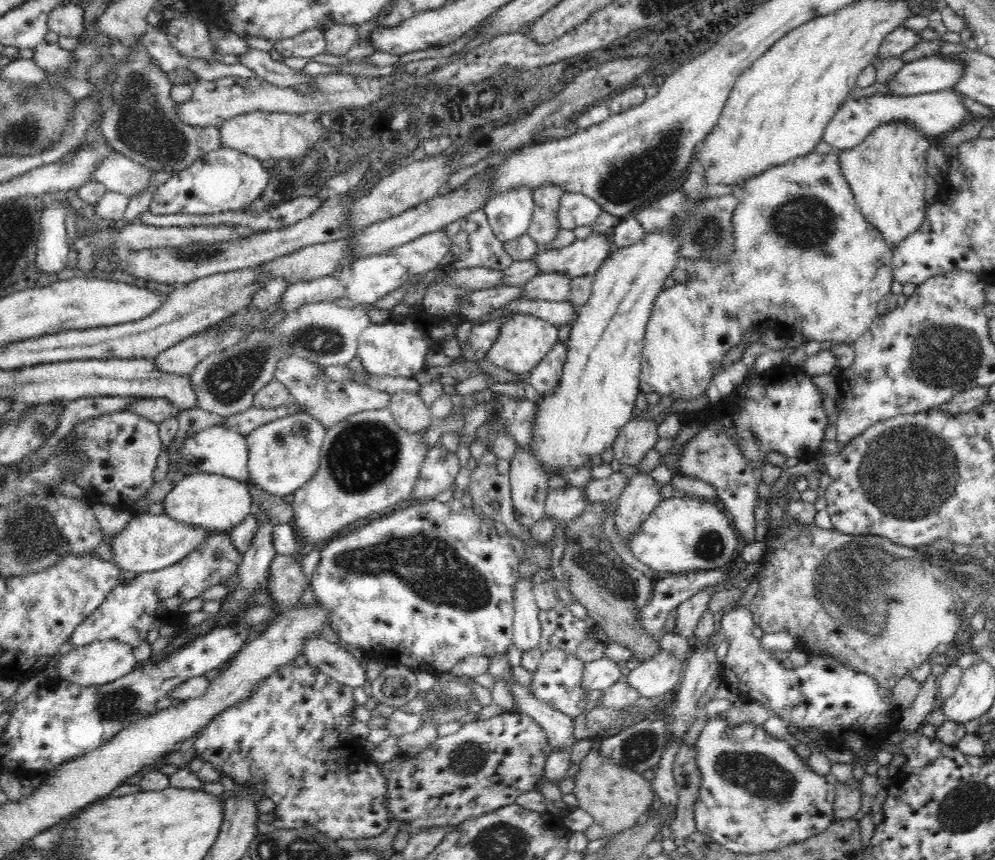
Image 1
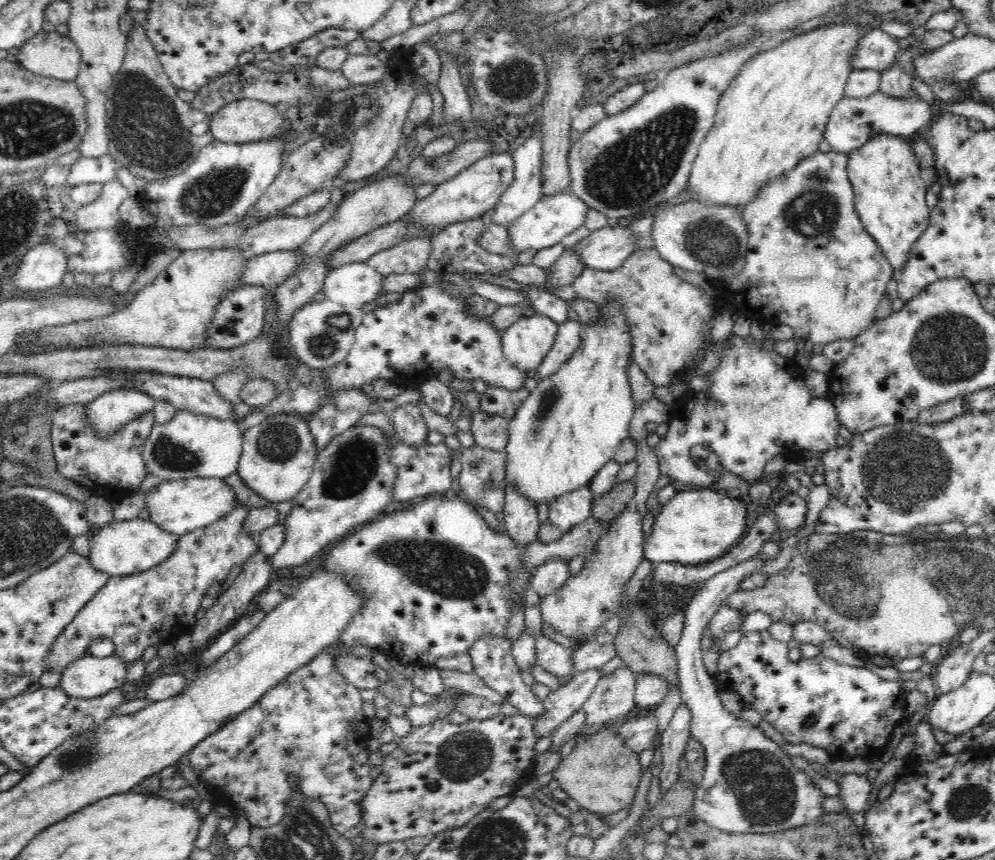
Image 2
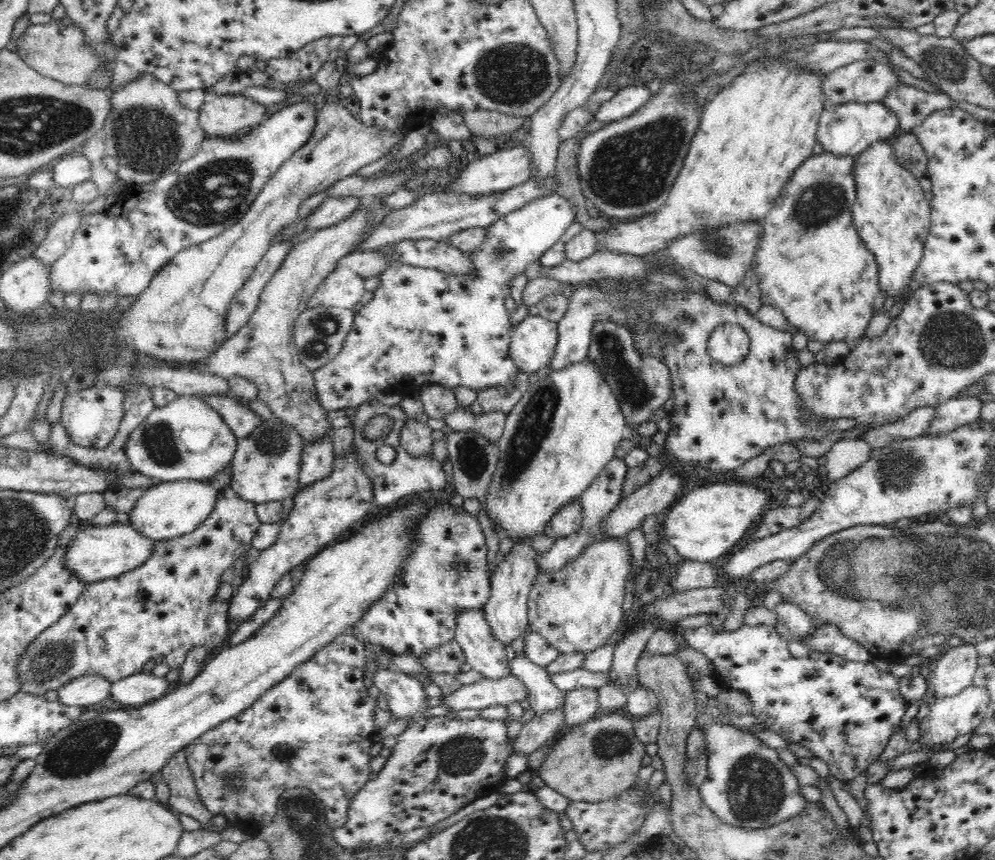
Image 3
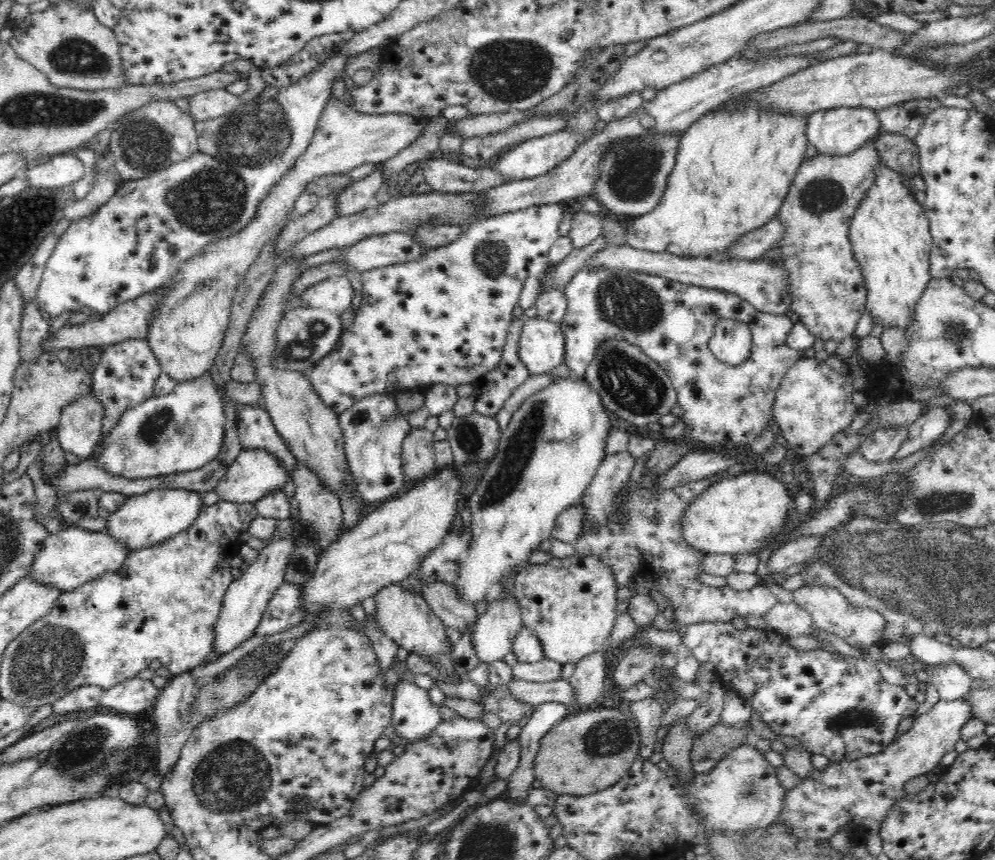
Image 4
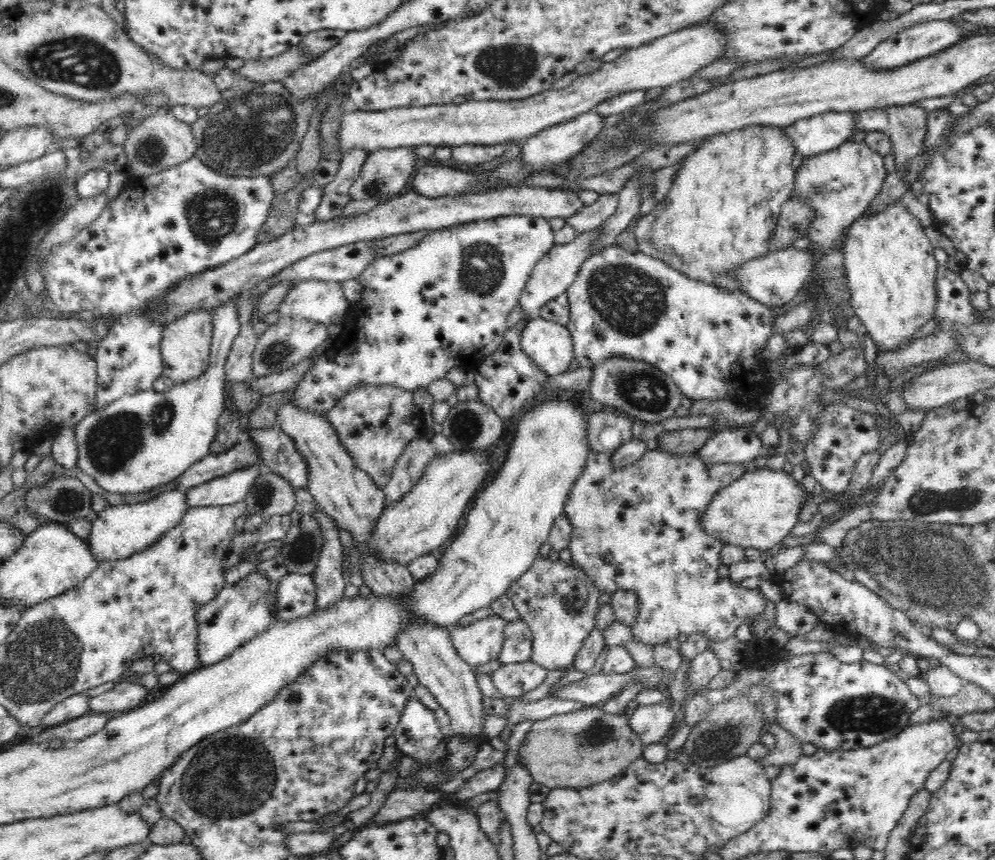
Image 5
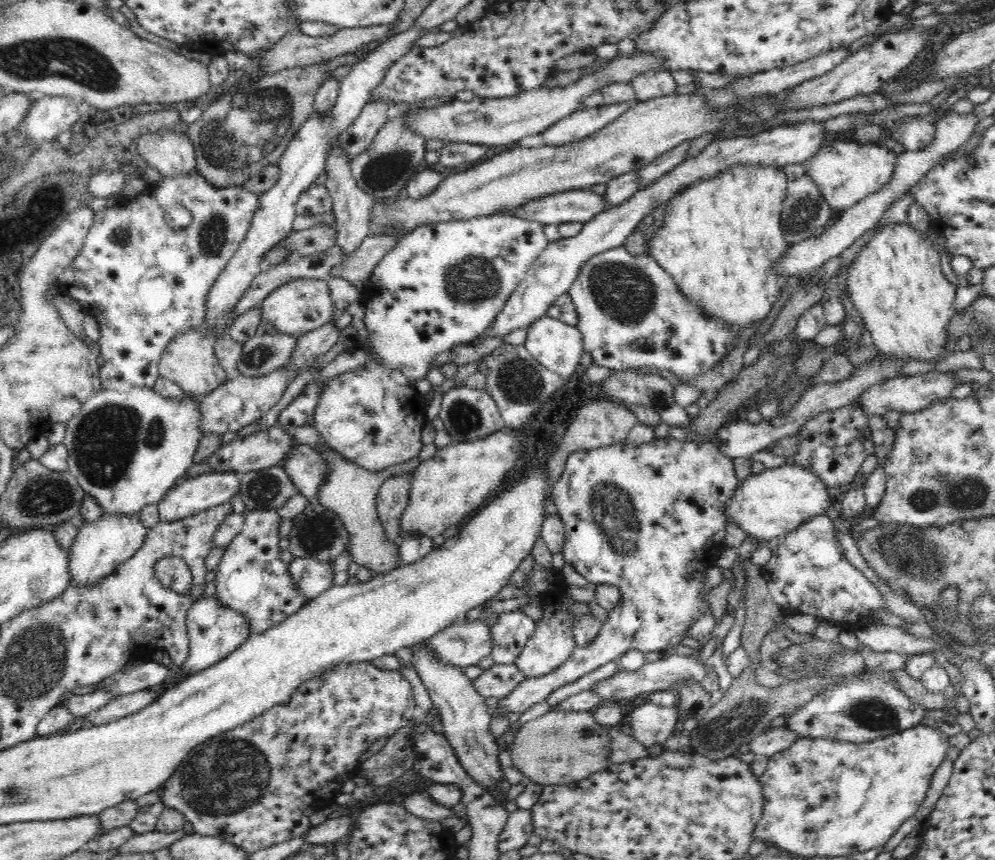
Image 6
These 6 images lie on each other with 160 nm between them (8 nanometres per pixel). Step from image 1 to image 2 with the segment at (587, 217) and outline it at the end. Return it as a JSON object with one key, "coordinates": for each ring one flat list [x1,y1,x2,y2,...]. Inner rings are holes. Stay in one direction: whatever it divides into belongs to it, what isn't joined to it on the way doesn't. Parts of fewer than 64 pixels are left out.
{"coordinates":[[558,192,552,196,543,196,538,201,536,206,526,210,514,220,512,226,508,226,508,233,510,233,510,241,512,241,512,249,518,251,518,254,524,250,536,249,540,250,554,246,562,242,564,236,572,234,574,230,578,230,580,226,584,226,586,214,588,214,590,207,580,200,572,192]]}

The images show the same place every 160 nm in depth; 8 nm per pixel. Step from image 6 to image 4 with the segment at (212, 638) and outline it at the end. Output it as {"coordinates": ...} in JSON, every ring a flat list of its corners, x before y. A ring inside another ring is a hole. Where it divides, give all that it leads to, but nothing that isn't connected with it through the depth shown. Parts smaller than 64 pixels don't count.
{"coordinates":[[274,537,264,548,259,550,259,554,254,561,249,564,246,572,242,572,238,579,234,579,228,586,222,610,216,622,216,639,214,642,214,652,226,654,240,644,246,642,256,634,257,624,261,621,262,615,268,606,269,600,274,593,284,583,284,572,287,564,292,558,292,550,297,546,297,537]]}

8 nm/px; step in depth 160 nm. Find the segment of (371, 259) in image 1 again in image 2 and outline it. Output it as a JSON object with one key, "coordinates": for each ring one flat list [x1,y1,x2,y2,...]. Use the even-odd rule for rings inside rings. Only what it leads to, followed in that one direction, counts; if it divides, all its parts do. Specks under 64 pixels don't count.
{"coordinates":[[366,261,344,264,327,272,323,291,326,299,347,307,362,308,382,294,384,278]]}

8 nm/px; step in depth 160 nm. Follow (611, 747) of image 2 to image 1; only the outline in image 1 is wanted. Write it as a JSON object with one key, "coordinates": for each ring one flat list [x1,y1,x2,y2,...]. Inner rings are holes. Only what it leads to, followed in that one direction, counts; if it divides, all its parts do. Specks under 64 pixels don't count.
{"coordinates":[[592,749,586,755,579,765,579,771,574,776,576,786,574,786,573,794,579,802,579,808,589,812,595,822,599,824,609,835,623,832,624,830,633,828,636,824,641,824,645,818,650,804,657,804,657,798,651,782,644,779,639,772,634,772,631,768,624,768,619,764,610,762,610,759,597,749]]}

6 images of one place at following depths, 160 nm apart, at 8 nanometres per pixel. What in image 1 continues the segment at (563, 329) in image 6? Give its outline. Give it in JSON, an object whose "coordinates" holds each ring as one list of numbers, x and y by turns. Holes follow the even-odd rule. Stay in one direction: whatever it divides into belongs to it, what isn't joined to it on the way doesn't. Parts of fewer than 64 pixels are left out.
{"coordinates":[[524,313,508,314,500,327,492,348,487,353,492,365,516,374,528,374,550,353,558,340,558,327,547,320]]}

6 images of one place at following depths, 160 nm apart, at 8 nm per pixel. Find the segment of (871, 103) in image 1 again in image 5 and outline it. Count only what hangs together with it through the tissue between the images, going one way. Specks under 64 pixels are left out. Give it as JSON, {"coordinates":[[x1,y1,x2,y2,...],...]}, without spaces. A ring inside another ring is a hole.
{"coordinates":[[838,111,798,120,792,126,784,127,784,133,792,139,796,153,804,159,830,152,861,135,860,130,856,130,854,112]]}

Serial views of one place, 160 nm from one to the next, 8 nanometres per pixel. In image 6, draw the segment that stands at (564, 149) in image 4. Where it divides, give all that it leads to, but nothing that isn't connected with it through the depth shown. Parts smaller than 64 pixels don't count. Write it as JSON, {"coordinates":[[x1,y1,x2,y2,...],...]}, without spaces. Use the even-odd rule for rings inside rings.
{"coordinates":[[628,102,587,109,580,108,574,114,554,122,552,126,541,132,539,140,544,146,562,146,562,144,582,140,586,136,602,130,628,109]]}

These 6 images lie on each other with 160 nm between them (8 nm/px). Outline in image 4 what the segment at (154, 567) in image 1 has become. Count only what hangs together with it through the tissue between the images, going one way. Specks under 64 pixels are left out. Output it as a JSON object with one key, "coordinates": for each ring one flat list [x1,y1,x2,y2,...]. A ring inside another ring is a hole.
{"coordinates":[[65,525,59,533,48,534,34,558,30,575,40,583,60,589,60,592,70,592,104,572,118,570,128,558,129,552,128,547,114,539,108,531,89,531,78,526]]}

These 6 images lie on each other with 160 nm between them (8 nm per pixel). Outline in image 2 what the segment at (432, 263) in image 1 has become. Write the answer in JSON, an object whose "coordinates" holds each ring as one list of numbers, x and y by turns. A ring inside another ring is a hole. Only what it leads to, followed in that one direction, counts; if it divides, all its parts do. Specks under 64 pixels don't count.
{"coordinates":[[412,237,370,256,366,263,385,277,389,274,414,274,427,268,430,254,432,254,431,237]]}

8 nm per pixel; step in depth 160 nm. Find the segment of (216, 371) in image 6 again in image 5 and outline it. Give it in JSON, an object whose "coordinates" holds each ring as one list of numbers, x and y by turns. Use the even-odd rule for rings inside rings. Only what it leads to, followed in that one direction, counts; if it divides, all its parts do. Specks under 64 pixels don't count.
{"coordinates":[[191,310,185,312,176,320,166,323,162,329,161,354,164,360,163,376,172,380,175,384,184,384,188,380,202,376,208,370,211,358,212,330,212,311]]}

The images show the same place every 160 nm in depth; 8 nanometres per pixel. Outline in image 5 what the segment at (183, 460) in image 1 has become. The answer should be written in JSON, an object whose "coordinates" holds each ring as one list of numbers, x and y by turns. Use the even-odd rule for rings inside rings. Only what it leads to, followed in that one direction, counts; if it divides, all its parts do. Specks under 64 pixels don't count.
{"coordinates":[[232,296,230,302,210,309,212,311,211,358,208,370,196,379,184,384,175,384,167,392,156,390,143,391,127,395,106,408,98,408,93,414,76,424,76,443,78,443,77,466,84,474,92,476,105,491,116,494,139,494,150,492,161,485,172,482,177,476,184,474,192,465,210,455,210,446,216,437,218,424,225,407,225,363,234,344,240,322,238,308]]}

